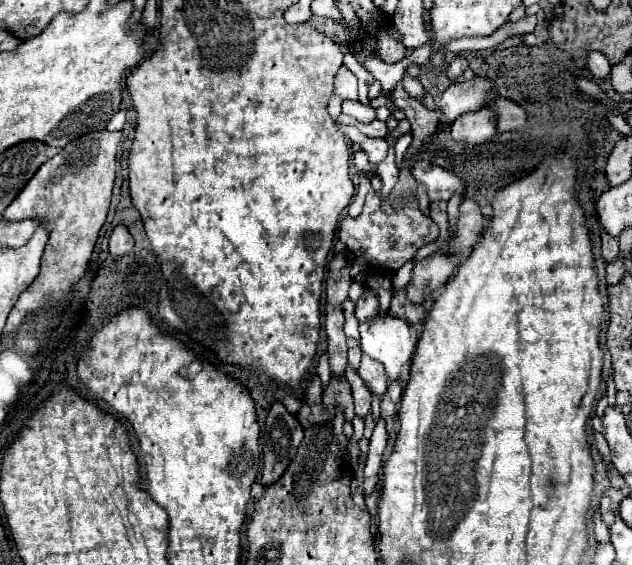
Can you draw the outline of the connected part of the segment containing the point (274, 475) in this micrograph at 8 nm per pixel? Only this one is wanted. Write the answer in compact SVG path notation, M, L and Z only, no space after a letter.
M275 403L265 419L265 431L261 435L263 447L263 487L279 481L287 465L297 453L299 443L303 441L303 427L297 417L291 415L281 403Z

